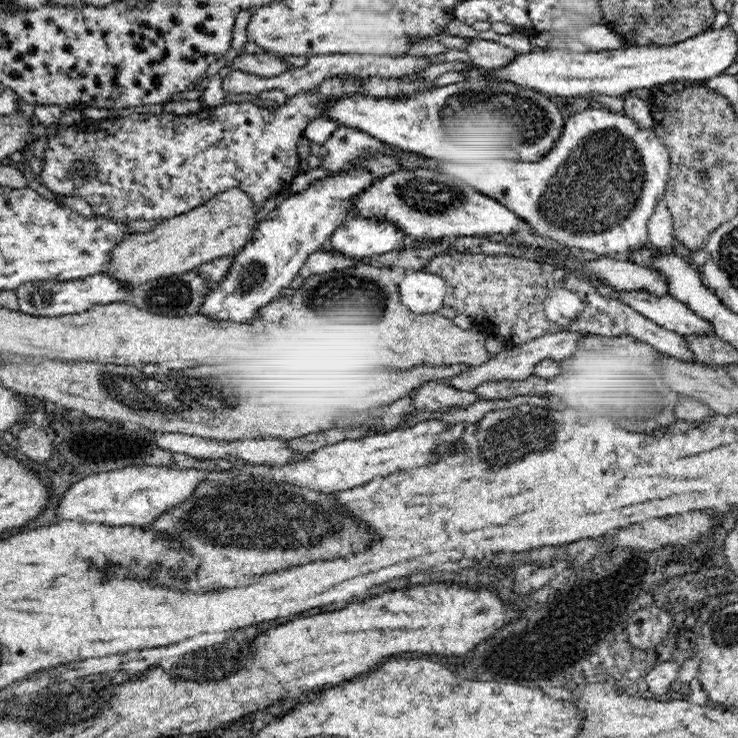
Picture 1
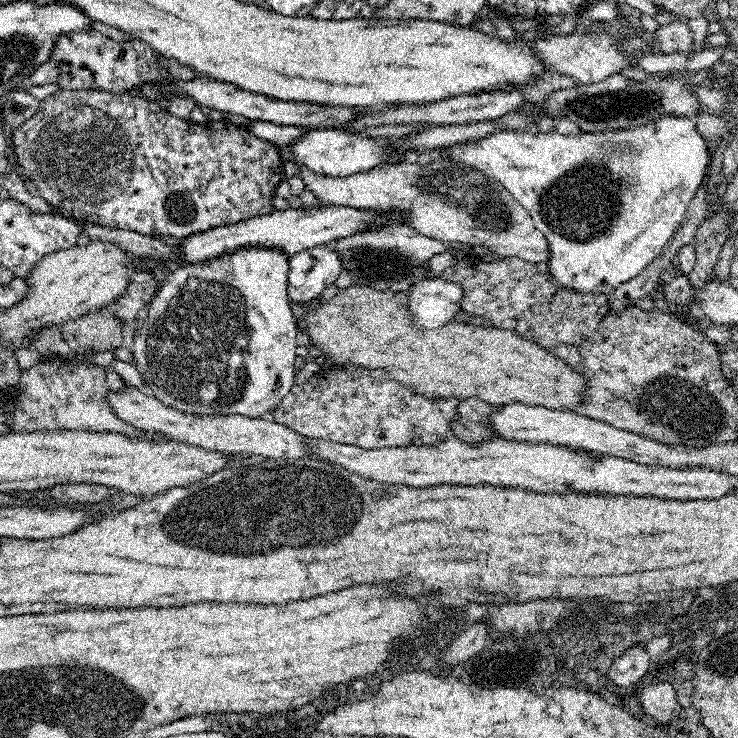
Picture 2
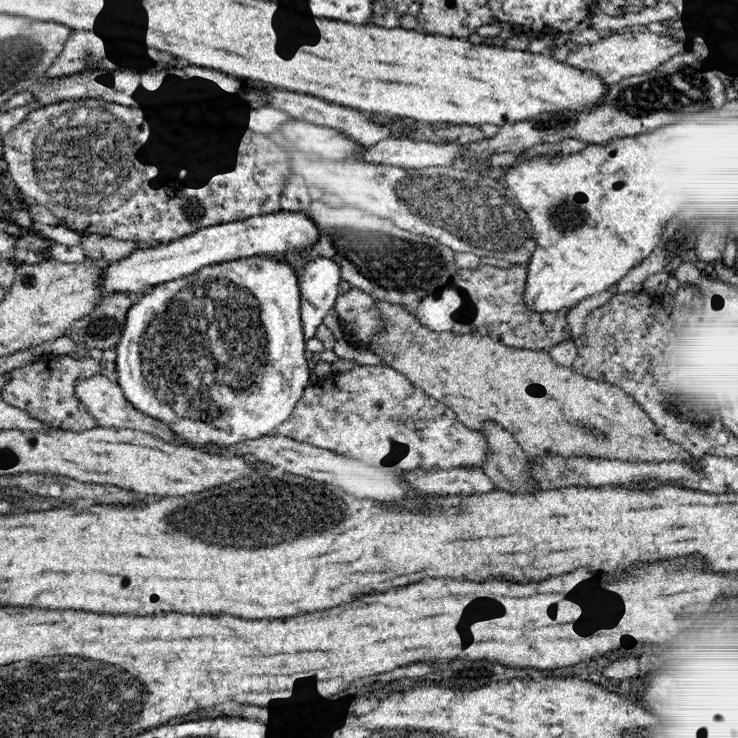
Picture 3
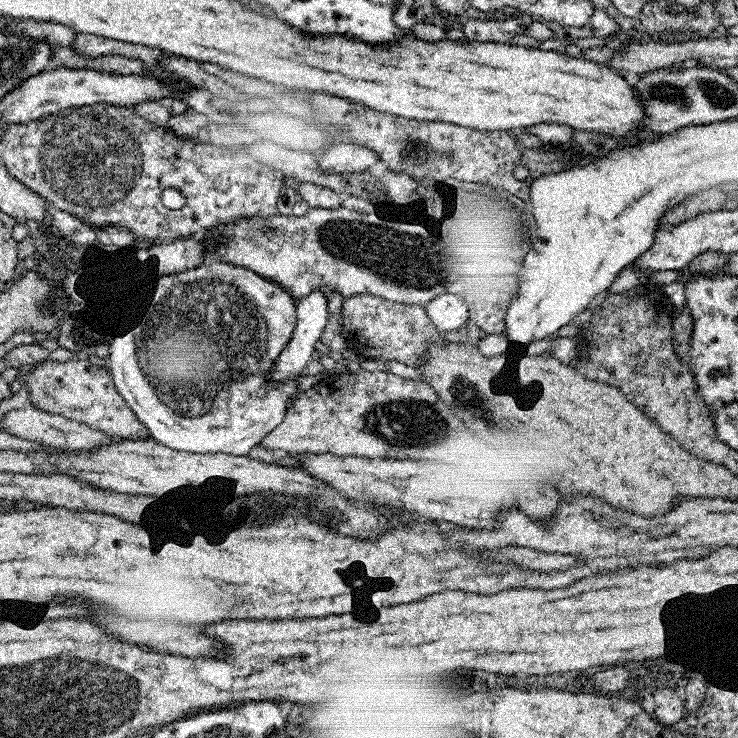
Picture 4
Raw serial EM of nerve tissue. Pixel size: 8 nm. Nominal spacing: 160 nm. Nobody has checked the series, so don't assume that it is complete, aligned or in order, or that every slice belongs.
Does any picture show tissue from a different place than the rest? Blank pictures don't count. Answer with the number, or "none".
none

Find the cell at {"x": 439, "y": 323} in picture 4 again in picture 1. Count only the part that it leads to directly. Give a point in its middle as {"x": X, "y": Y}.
{"x": 422, "y": 292}

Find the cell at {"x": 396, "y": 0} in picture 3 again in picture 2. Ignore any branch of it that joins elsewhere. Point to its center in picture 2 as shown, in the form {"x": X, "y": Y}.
{"x": 342, "y": 3}

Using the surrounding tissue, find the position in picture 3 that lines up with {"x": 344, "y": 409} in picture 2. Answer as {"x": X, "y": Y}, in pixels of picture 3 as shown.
{"x": 352, "y": 420}

